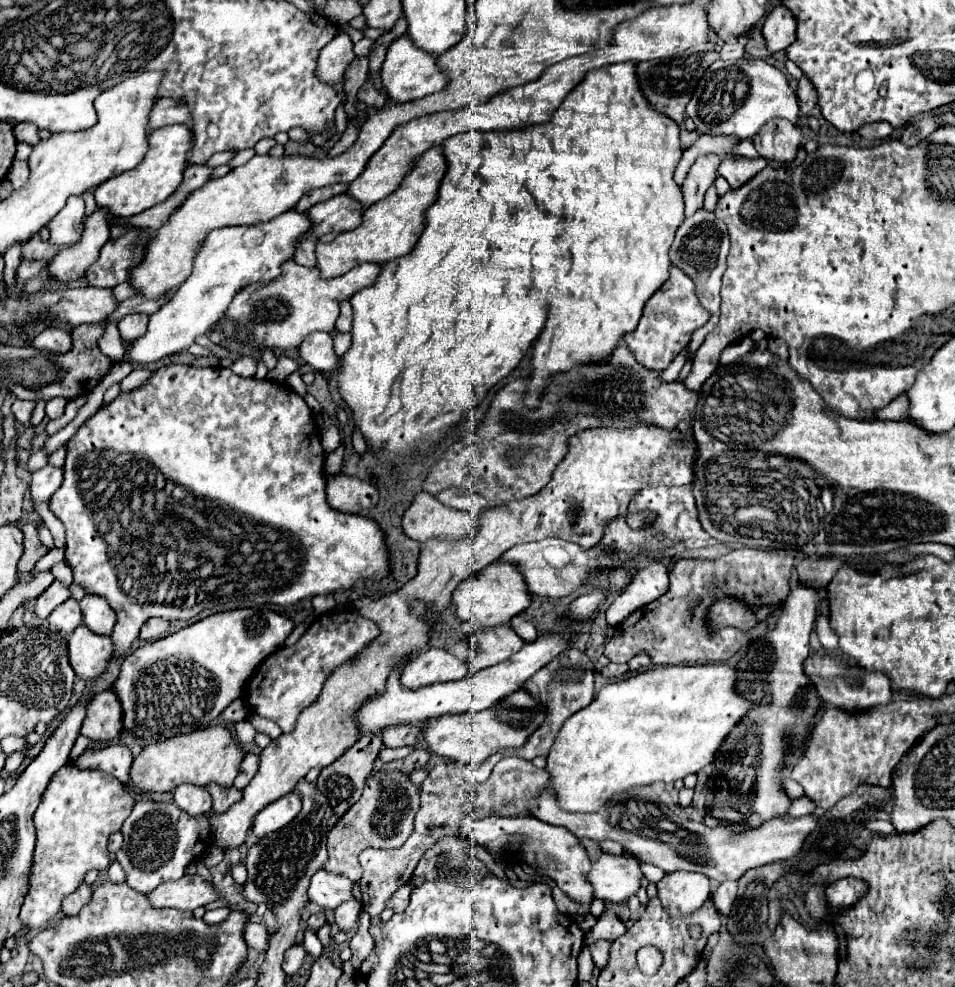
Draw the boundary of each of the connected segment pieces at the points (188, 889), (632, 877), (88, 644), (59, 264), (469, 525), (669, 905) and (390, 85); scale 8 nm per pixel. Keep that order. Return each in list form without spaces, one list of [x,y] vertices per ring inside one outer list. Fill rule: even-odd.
[[[182,876],[176,882],[164,882],[160,888],[150,892],[150,904],[156,908],[196,910],[220,898],[218,888],[200,876]]]
[[[602,854],[590,872],[594,898],[614,904],[626,902],[630,896],[634,896],[640,888],[642,878],[644,872],[640,868],[640,860],[630,854]]]
[[[80,624],[68,640],[68,658],[78,678],[94,680],[106,670],[108,658],[112,658],[112,640],[110,636],[96,636]]]
[[[96,208],[90,216],[86,216],[80,240],[60,250],[52,260],[52,264],[48,264],[58,282],[72,282],[84,276],[88,266],[96,262],[100,248],[110,238],[108,224],[110,224],[108,208]]]
[[[414,494],[410,508],[402,516],[402,530],[408,538],[426,542],[428,538],[462,538],[474,534],[476,516],[440,504],[432,494]]]
[[[670,872],[656,886],[658,898],[672,918],[690,916],[710,898],[710,880],[698,872]]]
[[[408,36],[398,38],[388,46],[388,52],[386,52],[386,58],[384,58],[384,64],[380,70],[380,78],[382,78],[382,86],[388,94],[388,98],[392,102],[408,102],[408,100],[416,100],[416,98],[440,92],[448,82],[446,74],[442,74],[438,70],[436,58],[432,54],[416,48],[408,40]]]

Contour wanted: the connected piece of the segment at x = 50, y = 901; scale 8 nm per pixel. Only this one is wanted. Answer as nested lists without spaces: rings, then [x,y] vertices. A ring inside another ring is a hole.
[[[64,764],[50,780],[42,802],[34,814],[36,850],[30,872],[30,888],[20,910],[22,930],[14,936],[16,946],[11,956],[18,954],[20,940],[28,930],[48,928],[50,920],[60,912],[64,896],[72,894],[90,870],[106,870],[110,866],[108,838],[118,832],[134,808],[134,798],[126,792],[120,780],[96,770],[78,770]]]

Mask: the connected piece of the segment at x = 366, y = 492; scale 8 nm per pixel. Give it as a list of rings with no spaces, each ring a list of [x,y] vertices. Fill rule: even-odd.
[[[334,476],[326,484],[326,496],[334,510],[346,514],[360,514],[378,502],[376,488],[352,476]]]

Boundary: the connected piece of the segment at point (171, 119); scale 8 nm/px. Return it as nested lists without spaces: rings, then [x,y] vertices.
[[[162,98],[156,100],[152,114],[150,114],[150,128],[162,128],[168,124],[190,124],[192,116],[190,116],[190,108],[188,104],[184,104],[184,100],[176,100],[176,98]]]

